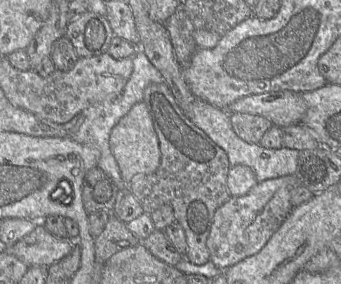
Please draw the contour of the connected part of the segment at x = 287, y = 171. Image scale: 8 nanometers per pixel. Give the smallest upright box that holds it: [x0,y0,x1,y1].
[179,99,299,182]

